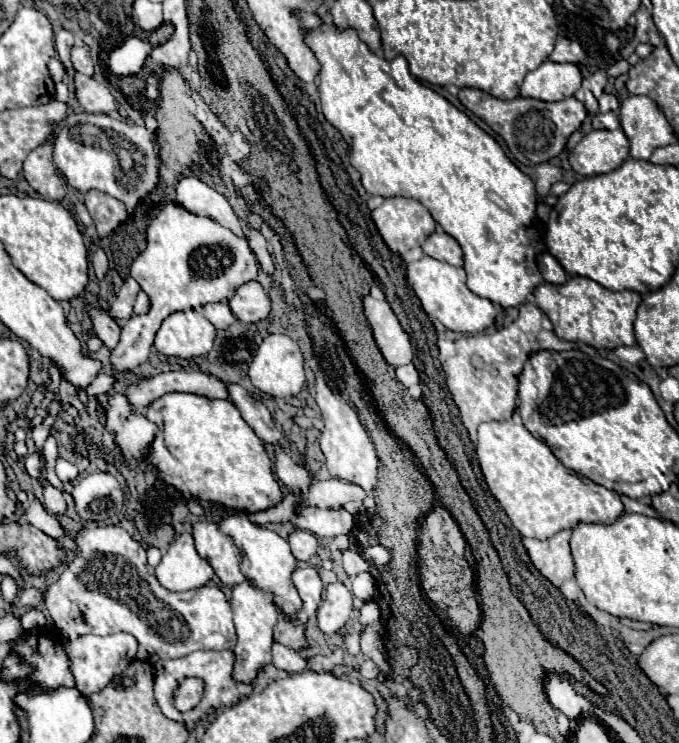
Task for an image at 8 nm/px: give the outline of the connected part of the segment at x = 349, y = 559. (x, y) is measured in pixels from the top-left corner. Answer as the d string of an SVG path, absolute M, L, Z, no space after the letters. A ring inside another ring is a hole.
M349 548L343 550L343 566L349 576L357 576L359 572L369 570L369 564L355 550L349 550Z

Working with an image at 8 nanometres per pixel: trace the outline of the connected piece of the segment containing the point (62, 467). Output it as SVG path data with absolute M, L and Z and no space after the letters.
M59 458L57 460L57 476L61 482L73 482L77 478L77 466Z

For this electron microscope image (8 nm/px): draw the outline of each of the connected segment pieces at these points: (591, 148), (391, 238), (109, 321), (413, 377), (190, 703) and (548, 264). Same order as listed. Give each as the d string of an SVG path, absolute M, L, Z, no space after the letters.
M621 128L591 130L571 150L569 162L581 176L609 174L629 158L629 140Z
M387 198L371 212L371 218L383 242L397 254L421 246L435 230L435 220L429 210L413 198Z
M91 306L89 310L89 318L93 322L93 328L95 328L95 334L103 340L103 344L113 350L119 342L119 324L109 316L107 310L99 308L99 306Z
M413 360L411 363L405 364L405 366L397 366L397 368L395 368L395 376L397 376L397 380L407 388L407 392L409 392L415 400L421 398L422 389L421 386L419 386L419 374L417 374L417 370L415 370Z
M189 678L189 680L183 680L177 694L175 694L175 706L177 710L185 712L185 710L191 710L203 696L203 682L197 680L197 678Z
M547 250L537 256L537 266L539 266L543 278L545 278L547 282L551 282L551 284L563 284L563 282L567 280L567 274L565 274L565 270L561 268L559 260L557 260L555 256L551 256Z

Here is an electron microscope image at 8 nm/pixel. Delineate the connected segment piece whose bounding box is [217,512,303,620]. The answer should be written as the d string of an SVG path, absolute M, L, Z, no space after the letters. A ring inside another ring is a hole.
M227 512L225 516L221 516L217 520L217 526L221 528L221 532L225 532L225 536L231 536L231 540L235 542L235 546L241 552L241 572L243 576L255 586L261 588L265 592L269 592L273 596L273 604L279 608L279 612L283 612L289 620L295 620L295 616L299 614L303 602L293 586L293 572L297 568L297 560L291 554L291 548L287 544L285 538L281 538L277 532L261 528L257 524L253 524L249 520L247 514L239 512L239 514L231 514Z

